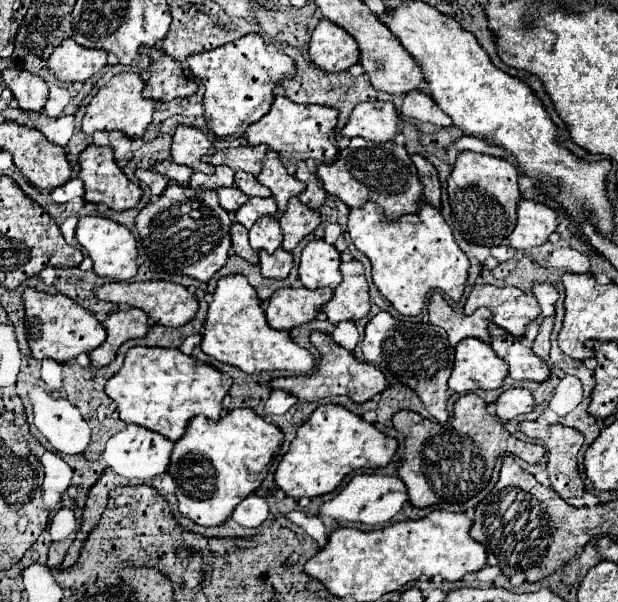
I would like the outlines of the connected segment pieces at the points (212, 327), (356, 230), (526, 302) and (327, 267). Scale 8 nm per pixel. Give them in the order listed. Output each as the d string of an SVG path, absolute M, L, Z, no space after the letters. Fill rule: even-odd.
M231 275L217 283L213 301L209 303L201 349L217 361L229 363L249 375L275 369L307 373L315 367L315 357L307 349L299 347L289 333L271 329L267 325L257 293L241 275Z
M367 201L359 209L351 209L347 223L351 241L365 253L373 265L373 283L381 295L397 309L403 317L415 317L421 313L429 293L447 293L453 301L459 301L467 281L469 259L457 247L453 233L441 213L427 203L419 203L419 213L403 215L393 221L385 211Z
M487 283L473 287L465 303L465 315L471 315L479 307L489 307L493 311L493 321L517 339L525 335L527 325L541 313L537 299L529 291Z
M323 239L309 241L301 253L299 261L299 279L307 289L331 287L335 289L341 283L341 257L339 251L325 243Z

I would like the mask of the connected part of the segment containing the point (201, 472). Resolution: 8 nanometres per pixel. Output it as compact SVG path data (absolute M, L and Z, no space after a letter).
M233 409L221 421L195 417L189 423L185 435L175 443L171 465L169 465L169 475L179 485L175 495L179 501L181 515L195 521L197 525L211 525L211 527L223 525L231 517L237 503L241 503L241 499L245 499L247 495L255 493L261 487L263 479L269 473L267 465L273 459L275 451L279 449L281 441L283 441L283 433L279 431L279 427L275 427L273 423L267 423L253 409Z

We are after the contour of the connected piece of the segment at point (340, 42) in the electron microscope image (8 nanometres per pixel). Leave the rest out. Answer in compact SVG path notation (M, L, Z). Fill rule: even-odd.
M321 19L311 33L309 55L321 71L339 73L359 61L359 45L345 29Z

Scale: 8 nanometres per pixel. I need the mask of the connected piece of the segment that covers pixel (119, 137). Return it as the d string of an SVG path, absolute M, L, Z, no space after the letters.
M111 131L109 133L109 145L115 151L115 159L119 163L125 163L133 157L133 141L129 137L125 137L121 131Z

